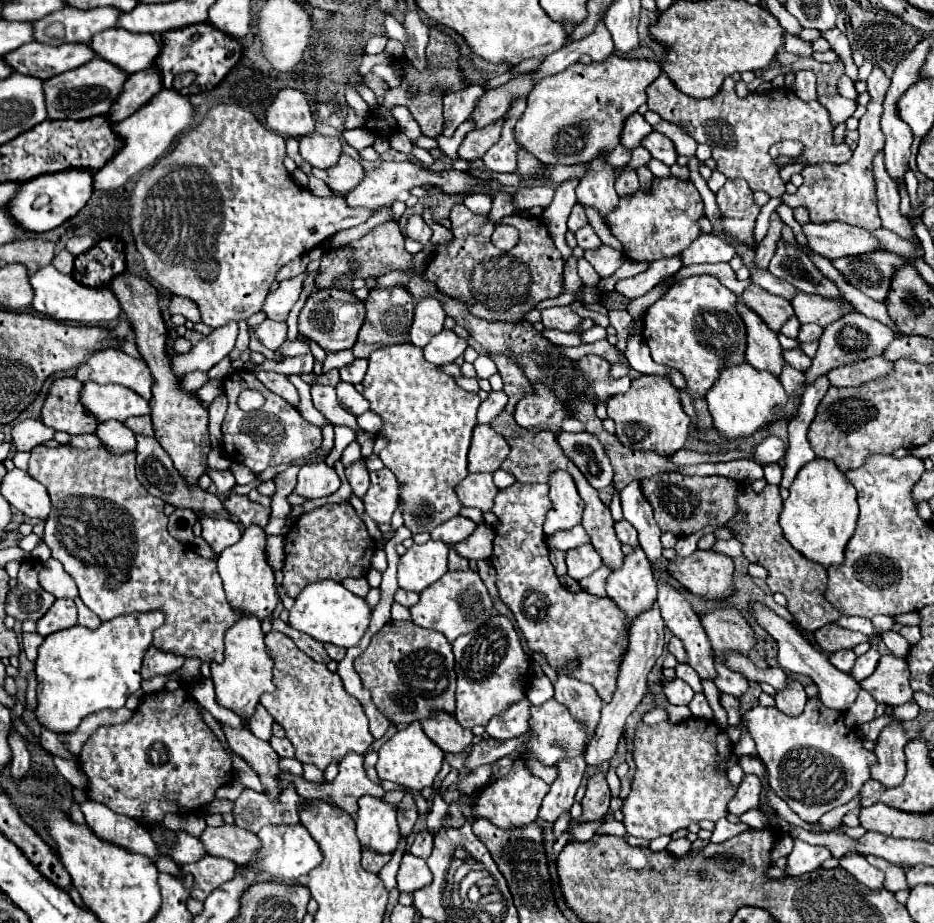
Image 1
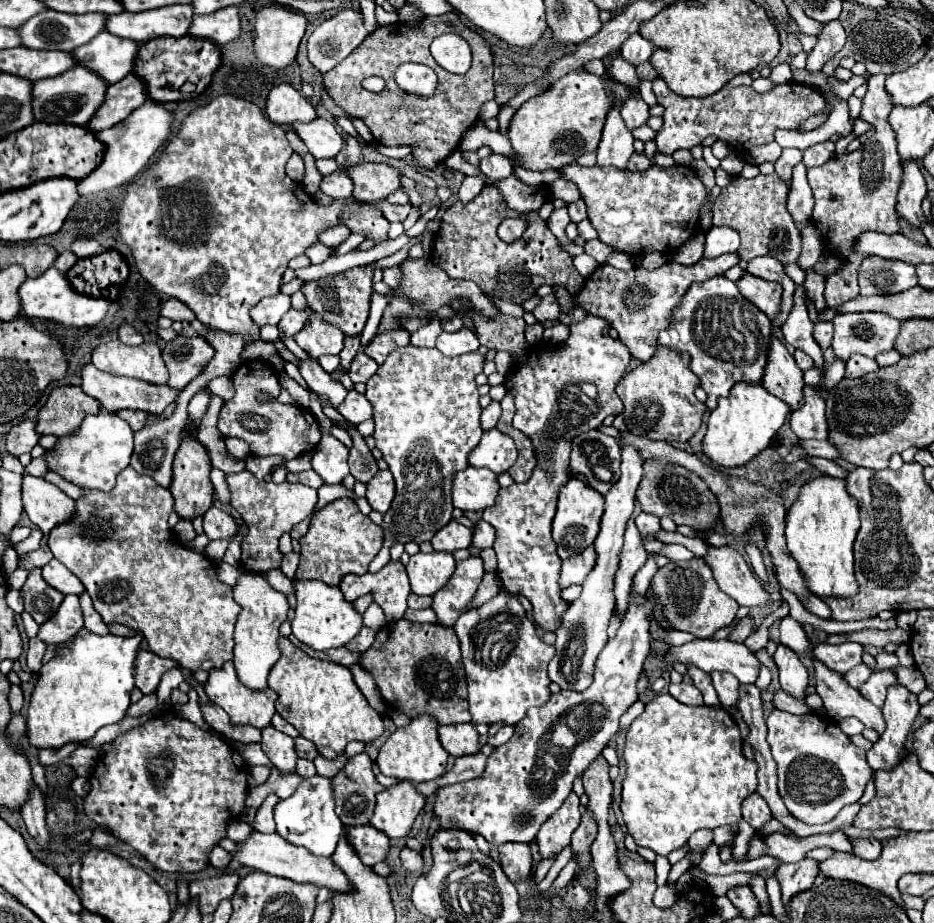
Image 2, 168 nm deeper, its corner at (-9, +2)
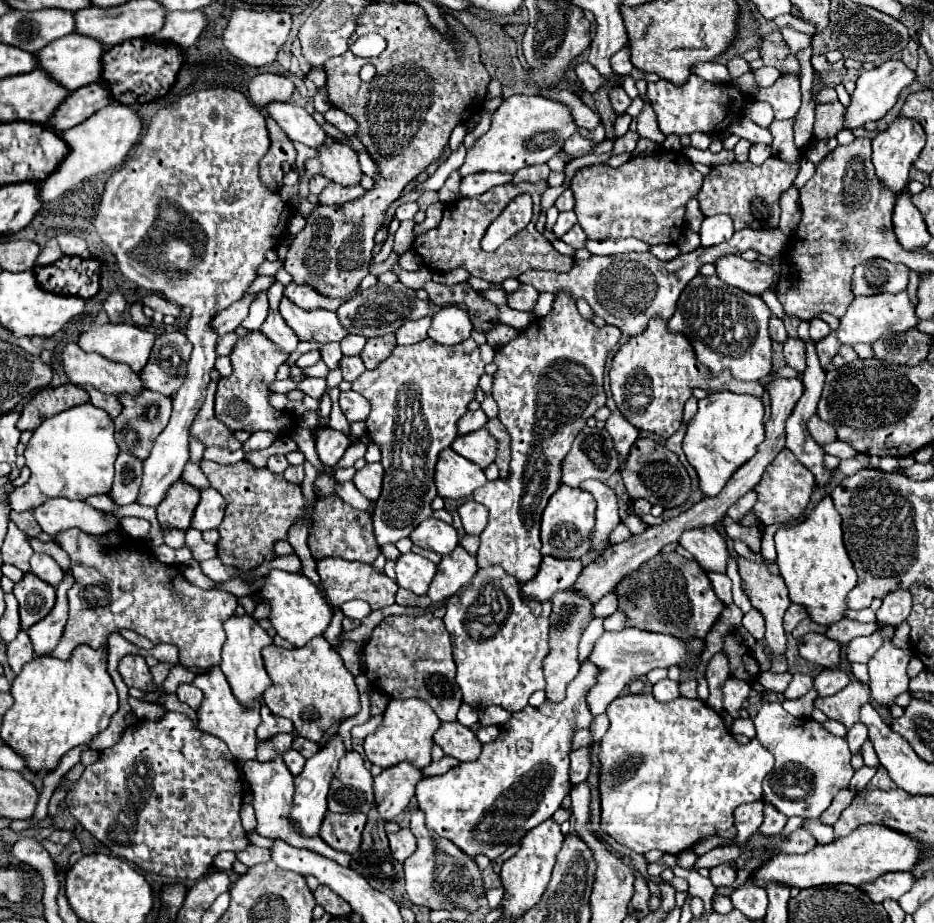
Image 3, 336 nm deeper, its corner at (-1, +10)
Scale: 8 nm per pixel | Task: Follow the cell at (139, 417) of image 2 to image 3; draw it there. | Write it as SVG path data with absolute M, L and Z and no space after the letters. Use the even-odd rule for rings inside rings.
M82 385L82 389L86 389L90 393L90 403L104 409L104 411L108 411L108 415L112 419L118 417L118 413L122 411L122 403L114 395L104 395L104 393L100 393L98 389L94 389L90 385Z

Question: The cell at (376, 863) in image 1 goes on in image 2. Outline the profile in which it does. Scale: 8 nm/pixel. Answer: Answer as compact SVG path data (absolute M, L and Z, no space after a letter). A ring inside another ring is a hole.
M372 825L344 827L344 833L364 865L372 867L386 859L388 849L390 849L388 837L384 833L378 833L378 829L374 829Z

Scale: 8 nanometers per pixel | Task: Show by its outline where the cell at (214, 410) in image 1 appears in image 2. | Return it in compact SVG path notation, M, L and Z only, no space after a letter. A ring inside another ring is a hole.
M216 377L210 381L210 389L214 395L222 397L224 401L230 401L234 397L234 385L230 377Z

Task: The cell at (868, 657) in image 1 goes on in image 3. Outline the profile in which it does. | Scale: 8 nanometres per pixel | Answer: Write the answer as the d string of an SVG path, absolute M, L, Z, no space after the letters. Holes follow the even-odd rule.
M822 669L814 679L814 687L818 689L820 697L834 695L842 691L848 683L850 683L850 673L844 669Z

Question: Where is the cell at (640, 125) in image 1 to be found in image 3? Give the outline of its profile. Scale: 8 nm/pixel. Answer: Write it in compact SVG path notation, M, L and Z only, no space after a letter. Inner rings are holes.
M616 87L616 89L612 91L610 101L612 101L612 107L614 107L614 111L616 111L618 115L626 113L626 109L628 109L630 103L632 103L632 99L626 95L626 91L624 91L622 87Z

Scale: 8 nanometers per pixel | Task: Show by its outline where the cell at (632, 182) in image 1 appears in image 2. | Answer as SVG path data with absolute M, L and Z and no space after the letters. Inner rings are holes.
M634 153L628 161L628 169L630 171L644 171L650 167L650 159L644 153Z

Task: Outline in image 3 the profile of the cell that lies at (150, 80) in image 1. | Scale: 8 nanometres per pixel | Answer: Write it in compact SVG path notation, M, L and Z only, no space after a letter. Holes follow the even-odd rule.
M102 81L90 83L70 93L68 99L58 107L54 117L48 121L48 125L56 131L66 131L86 121L96 109L102 109L108 103L110 103L110 91L106 89L106 85L102 85Z

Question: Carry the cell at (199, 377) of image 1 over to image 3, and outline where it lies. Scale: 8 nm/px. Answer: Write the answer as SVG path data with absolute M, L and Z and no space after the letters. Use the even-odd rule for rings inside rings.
M68 343L62 353L68 379L74 385L92 385L106 395L138 395L144 391L142 379L128 365L108 361L96 353L82 351L76 343Z

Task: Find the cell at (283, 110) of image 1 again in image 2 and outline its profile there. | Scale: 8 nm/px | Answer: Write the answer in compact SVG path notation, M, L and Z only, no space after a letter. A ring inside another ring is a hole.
M280 83L268 93L266 115L272 123L292 125L294 121L312 121L316 117L316 111L310 101L292 85Z

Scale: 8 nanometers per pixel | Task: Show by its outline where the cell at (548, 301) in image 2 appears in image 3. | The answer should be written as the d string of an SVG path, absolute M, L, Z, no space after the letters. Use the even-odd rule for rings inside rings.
M522 285L518 291L508 293L508 305L518 311L532 311L538 301L538 291L532 285Z

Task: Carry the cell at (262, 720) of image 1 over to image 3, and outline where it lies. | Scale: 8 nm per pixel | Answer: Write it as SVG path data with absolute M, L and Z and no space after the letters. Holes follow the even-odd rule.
M276 755L272 761L266 761L266 763L258 763L258 761L246 761L240 765L242 769L242 775L244 779L250 783L250 789L252 789L252 795L254 795L254 801L252 801L252 807L256 811L256 819L258 819L258 825L256 825L256 831L262 835L262 837L270 837L270 839L282 839L294 847L304 847L304 849L312 849L332 861L336 861L338 865L342 867L348 867L352 857L348 853L340 853L336 849L332 849L330 845L326 845L320 837L302 837L298 833L298 829L294 825L290 825L290 819L288 819L288 811L290 811L290 805L292 805L292 793L294 793L294 777L288 773L286 769L286 763L282 761L282 755Z

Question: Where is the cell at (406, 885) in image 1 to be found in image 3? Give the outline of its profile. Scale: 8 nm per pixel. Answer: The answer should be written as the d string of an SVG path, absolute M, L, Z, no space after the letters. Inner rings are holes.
M402 829L400 833L390 833L388 839L390 839L392 857L394 857L396 861L404 861L404 859L408 859L408 857L414 853L414 849L416 849L414 835L412 835L408 829Z

